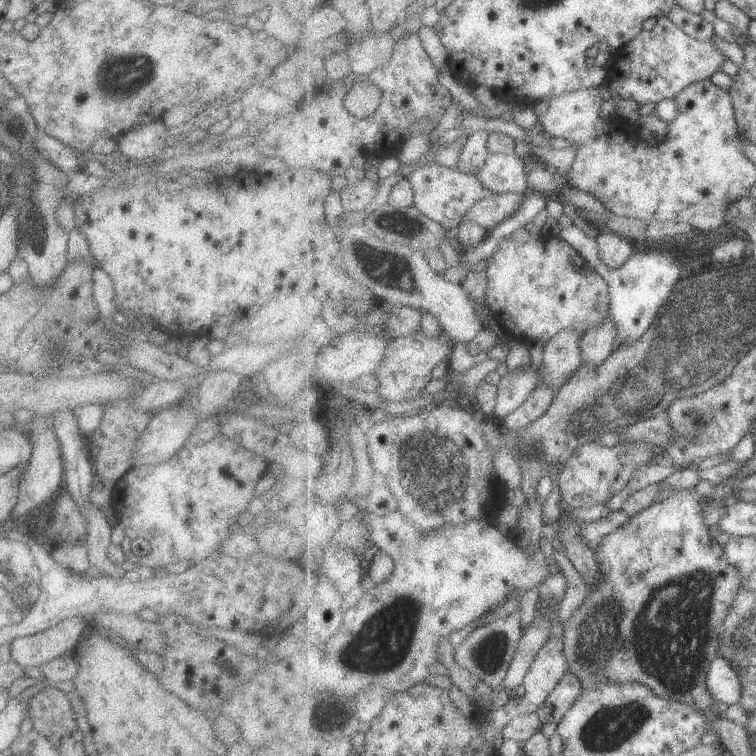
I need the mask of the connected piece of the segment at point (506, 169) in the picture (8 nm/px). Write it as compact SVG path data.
M491 153L478 174L491 193L528 193L531 182L527 160L518 154Z

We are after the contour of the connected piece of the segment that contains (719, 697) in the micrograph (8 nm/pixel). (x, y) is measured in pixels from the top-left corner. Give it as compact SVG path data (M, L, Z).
M720 656L714 660L709 669L707 688L720 705L741 703L743 681L733 663L726 658Z

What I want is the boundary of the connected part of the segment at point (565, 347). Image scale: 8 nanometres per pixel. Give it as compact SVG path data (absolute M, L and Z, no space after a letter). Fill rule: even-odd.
M567 329L546 345L543 359L545 373L543 387L559 392L573 380L583 366L581 341L584 336L575 329Z

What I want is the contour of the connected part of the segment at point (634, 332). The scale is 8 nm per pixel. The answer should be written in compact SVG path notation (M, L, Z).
M574 225L560 232L562 238L572 244L579 254L587 260L598 273L611 285L611 320L619 329L617 345L634 345L638 343L655 323L657 315L663 311L668 300L672 297L675 285L679 283L684 274L688 274L688 266L692 261L686 254L680 252L680 248L668 249L666 252L648 250L636 252L635 256L623 268L609 268L602 259L599 251L597 237L588 236L584 228Z

